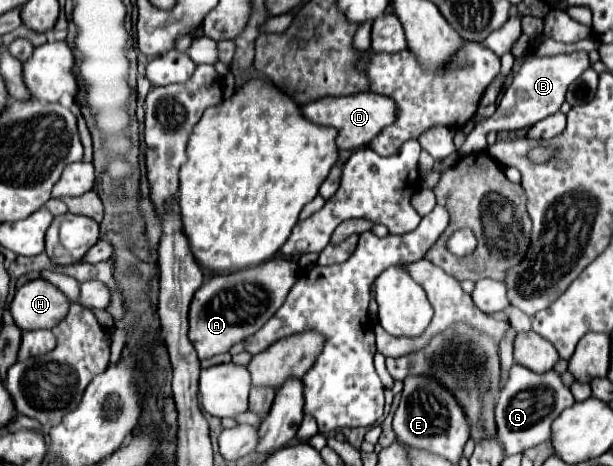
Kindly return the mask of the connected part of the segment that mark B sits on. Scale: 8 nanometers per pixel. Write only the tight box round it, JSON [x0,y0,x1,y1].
[459,52,589,156]

